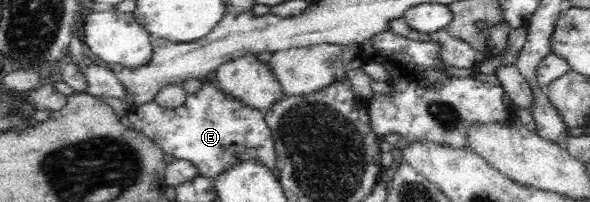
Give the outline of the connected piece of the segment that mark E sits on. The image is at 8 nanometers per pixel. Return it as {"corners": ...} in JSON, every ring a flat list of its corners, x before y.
{"corners":[[213,78,203,79,199,90,186,93,181,106,165,109,153,100,130,107,127,117,131,128,154,141,165,155,193,162,200,175,206,178,214,179,233,163,247,157,255,157,277,172,275,140,264,112,219,89]]}

